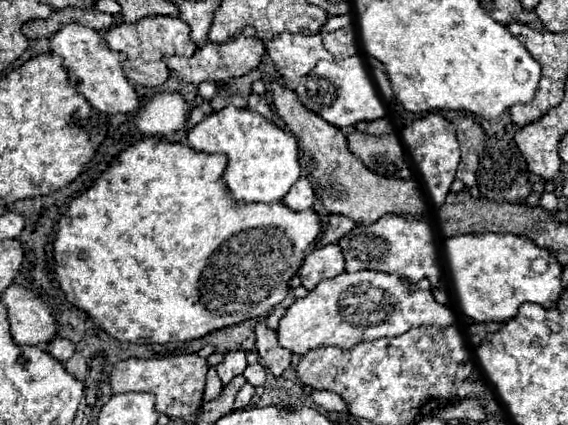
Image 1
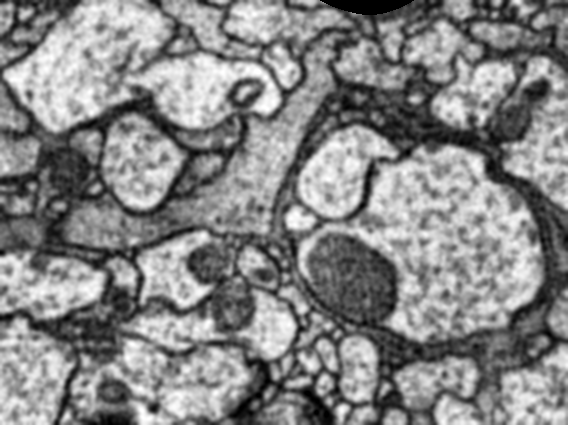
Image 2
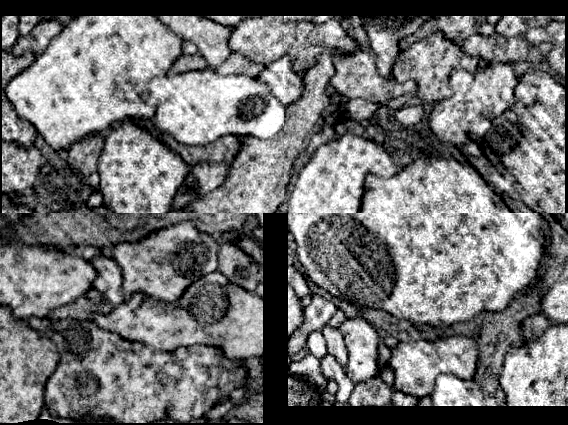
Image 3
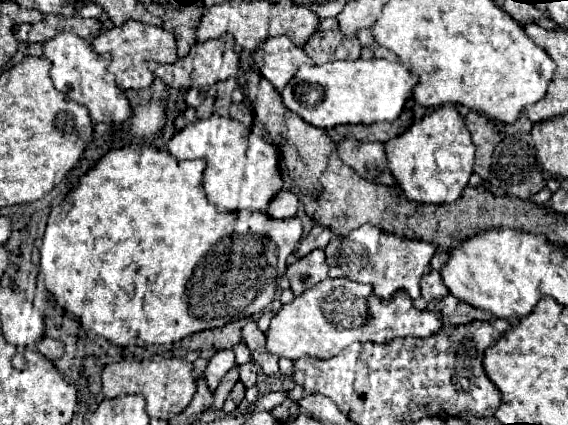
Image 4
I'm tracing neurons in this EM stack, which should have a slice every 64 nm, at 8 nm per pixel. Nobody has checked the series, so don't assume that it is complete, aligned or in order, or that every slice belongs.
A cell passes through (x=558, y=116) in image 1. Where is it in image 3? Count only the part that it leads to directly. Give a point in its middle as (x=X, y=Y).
(x=11, y=169)

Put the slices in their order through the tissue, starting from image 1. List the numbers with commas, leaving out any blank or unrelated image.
1, 4, 3, 2

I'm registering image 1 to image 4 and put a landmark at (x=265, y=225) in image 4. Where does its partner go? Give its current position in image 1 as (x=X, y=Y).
(x=276, y=221)

